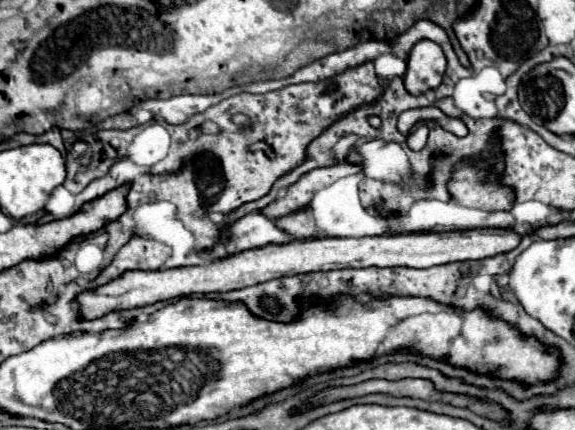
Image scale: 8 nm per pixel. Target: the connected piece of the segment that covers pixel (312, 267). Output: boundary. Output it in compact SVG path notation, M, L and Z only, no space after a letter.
M467 229L451 233L407 233L407 235L377 235L377 237L325 237L307 241L289 241L285 245L265 245L235 255L227 255L219 261L201 267L177 267L159 271L125 271L113 281L75 295L79 321L99 319L111 311L145 307L157 301L169 301L175 297L187 297L191 293L221 293L231 289L243 289L255 283L263 283L277 277L329 271L345 267L415 267L425 269L433 265L485 259L497 253L505 253L519 245L521 235L513 229Z

